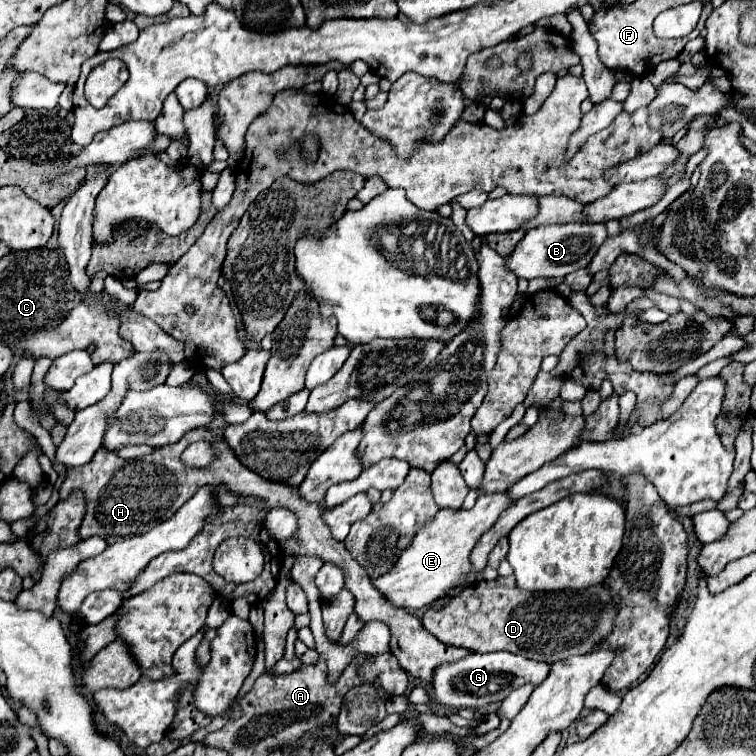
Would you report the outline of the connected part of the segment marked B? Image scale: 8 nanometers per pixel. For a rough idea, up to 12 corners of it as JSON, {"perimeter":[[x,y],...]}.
{"perimeter":[[603,223],[525,233],[507,267],[525,279],[583,269],[607,239]]}

